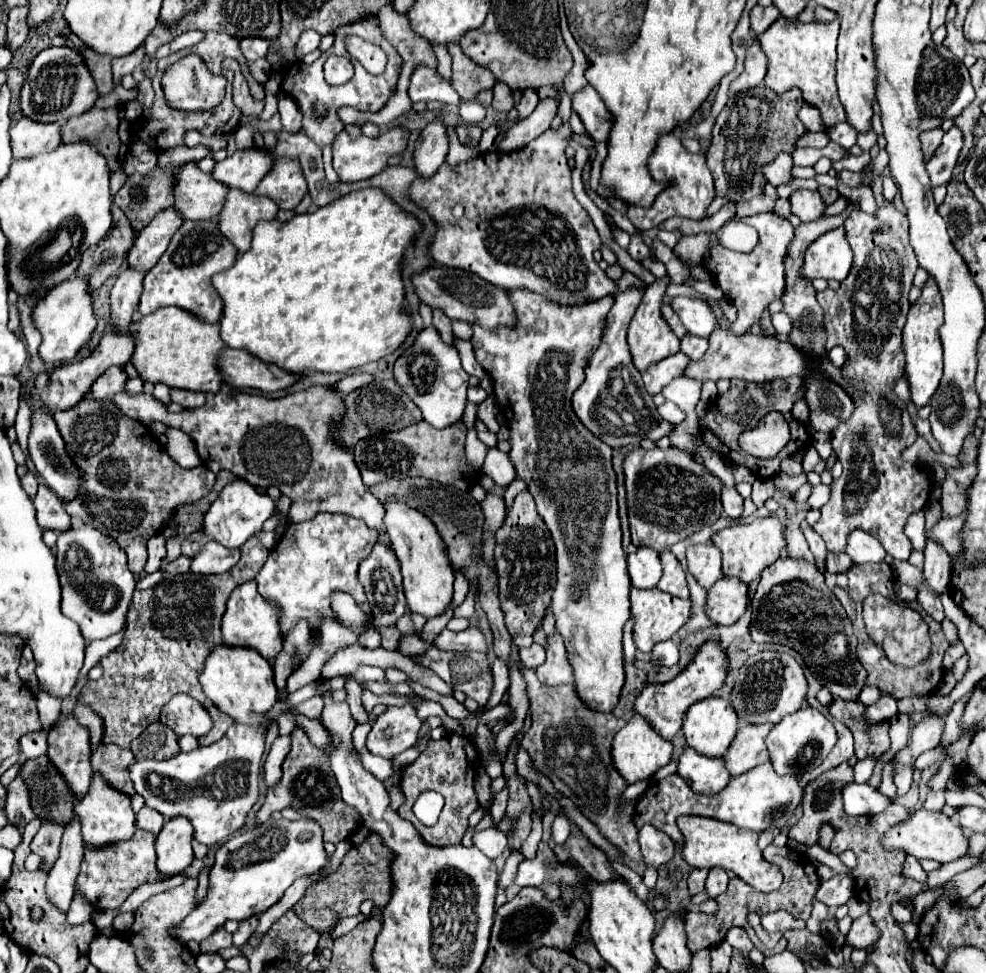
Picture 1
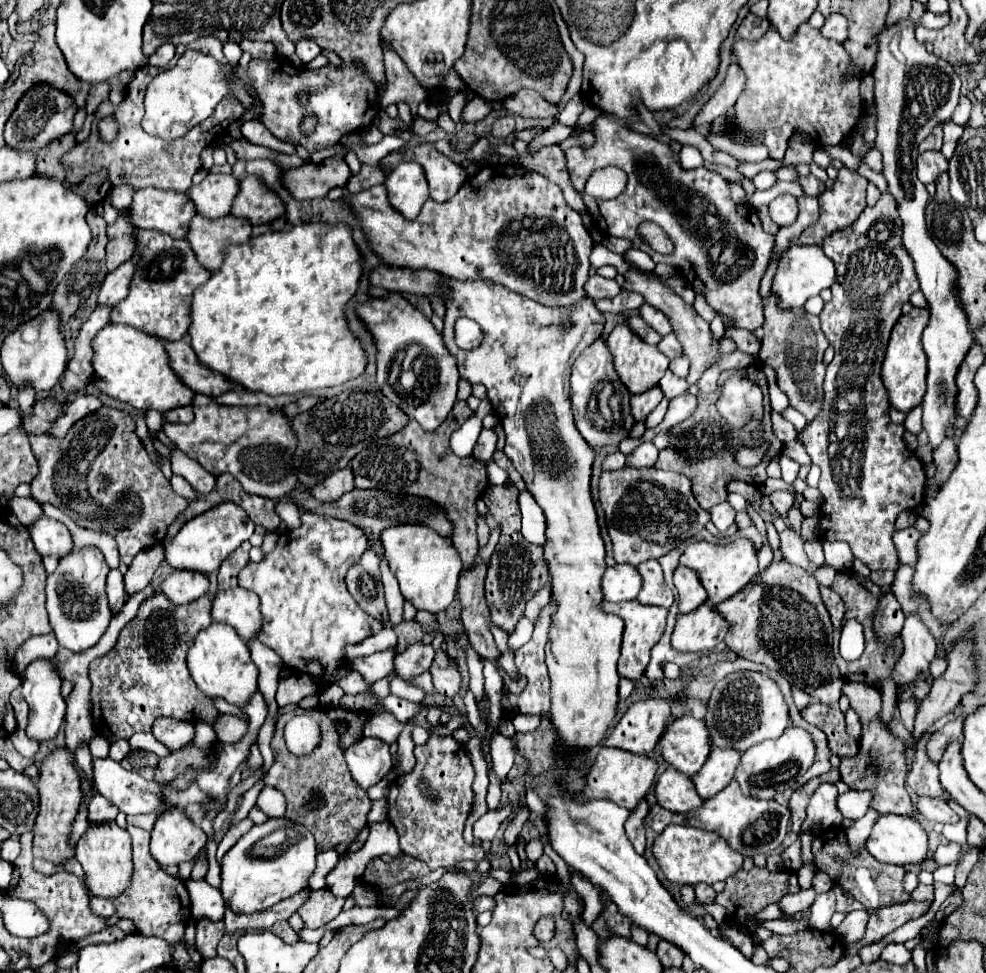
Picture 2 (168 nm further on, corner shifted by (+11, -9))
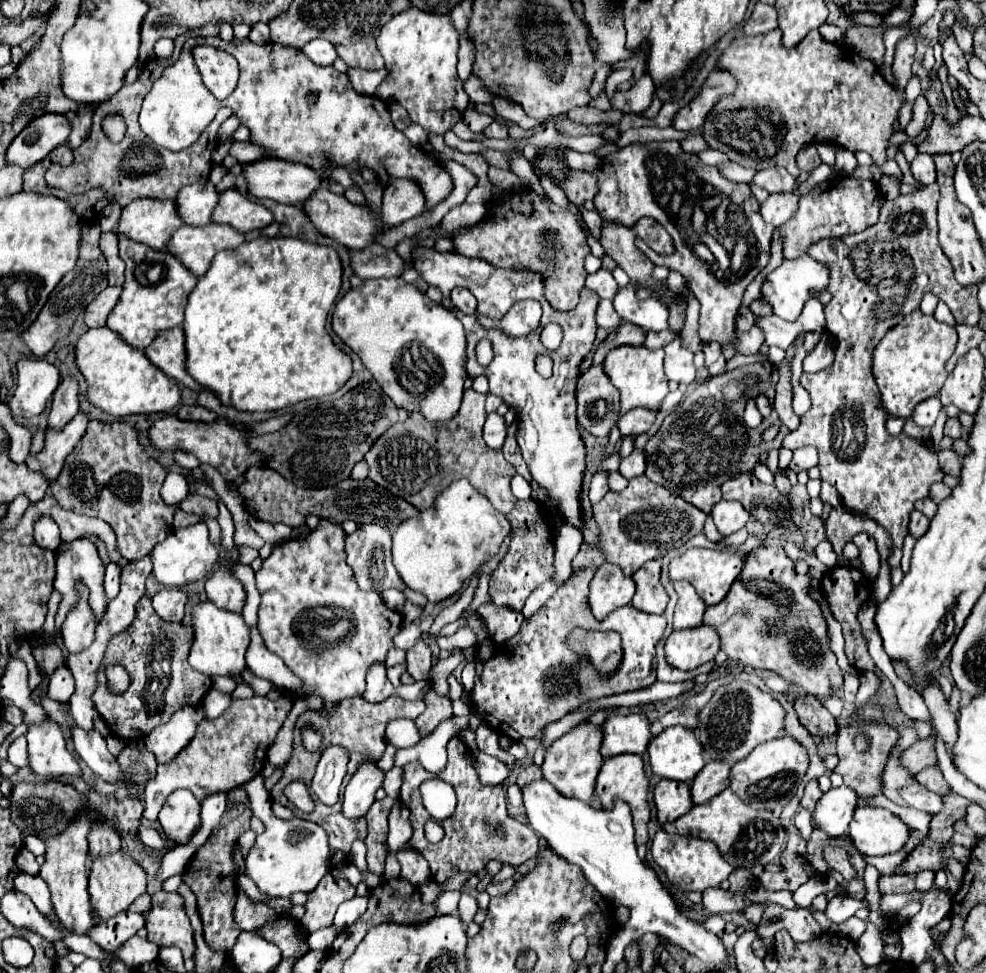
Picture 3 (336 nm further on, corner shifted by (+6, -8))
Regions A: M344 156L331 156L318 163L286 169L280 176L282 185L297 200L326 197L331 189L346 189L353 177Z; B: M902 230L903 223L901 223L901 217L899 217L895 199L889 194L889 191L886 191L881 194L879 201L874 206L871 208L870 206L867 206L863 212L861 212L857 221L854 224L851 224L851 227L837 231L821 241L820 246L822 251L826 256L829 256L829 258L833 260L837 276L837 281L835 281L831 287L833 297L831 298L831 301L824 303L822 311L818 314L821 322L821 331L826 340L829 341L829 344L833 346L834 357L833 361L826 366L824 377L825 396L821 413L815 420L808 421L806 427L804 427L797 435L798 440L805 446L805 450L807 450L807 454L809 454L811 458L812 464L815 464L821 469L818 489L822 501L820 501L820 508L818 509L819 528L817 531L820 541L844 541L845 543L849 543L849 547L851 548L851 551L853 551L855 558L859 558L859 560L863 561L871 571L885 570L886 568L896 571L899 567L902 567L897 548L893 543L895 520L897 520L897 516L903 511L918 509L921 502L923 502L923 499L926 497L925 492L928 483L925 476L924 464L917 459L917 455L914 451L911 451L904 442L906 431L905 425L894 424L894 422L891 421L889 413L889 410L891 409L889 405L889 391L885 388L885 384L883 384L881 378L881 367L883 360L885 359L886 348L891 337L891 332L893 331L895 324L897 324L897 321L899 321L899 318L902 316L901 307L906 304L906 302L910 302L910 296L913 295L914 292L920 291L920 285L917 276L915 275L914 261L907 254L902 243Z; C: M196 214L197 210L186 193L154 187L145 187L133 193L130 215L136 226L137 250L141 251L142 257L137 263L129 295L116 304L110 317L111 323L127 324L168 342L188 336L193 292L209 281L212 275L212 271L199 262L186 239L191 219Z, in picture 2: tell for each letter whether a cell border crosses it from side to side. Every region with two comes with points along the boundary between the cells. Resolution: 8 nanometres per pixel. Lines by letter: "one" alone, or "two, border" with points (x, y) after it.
A: one
B: one
C: two, border (136, 229), (150, 228), (161, 231), (173, 238), (185, 239)

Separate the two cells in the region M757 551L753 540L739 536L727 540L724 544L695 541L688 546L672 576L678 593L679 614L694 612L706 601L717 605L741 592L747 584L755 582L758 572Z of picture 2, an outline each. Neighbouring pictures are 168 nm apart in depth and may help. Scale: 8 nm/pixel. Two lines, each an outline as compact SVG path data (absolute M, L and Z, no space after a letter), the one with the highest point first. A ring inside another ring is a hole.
M739 536L727 540L724 544L695 541L686 548L679 562L680 565L697 571L702 588L705 588L706 595L708 595L709 603L717 605L741 592L747 584L755 582L758 572L757 551L753 540Z
M677 565L672 576L677 589L679 614L684 615L696 611L701 604L708 601L705 588L702 588L701 579L697 571L685 565Z

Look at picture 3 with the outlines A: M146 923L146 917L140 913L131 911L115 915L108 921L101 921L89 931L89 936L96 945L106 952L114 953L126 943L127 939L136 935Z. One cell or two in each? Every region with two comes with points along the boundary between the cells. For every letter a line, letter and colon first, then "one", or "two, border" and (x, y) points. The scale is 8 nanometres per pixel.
A: one

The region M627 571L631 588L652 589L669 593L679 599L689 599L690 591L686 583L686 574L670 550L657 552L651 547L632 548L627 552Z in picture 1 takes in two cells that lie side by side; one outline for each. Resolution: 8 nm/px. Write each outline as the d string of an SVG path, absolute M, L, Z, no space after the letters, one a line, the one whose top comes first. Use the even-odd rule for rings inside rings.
M651 547L632 548L627 552L627 571L631 588L652 589L662 576L659 552Z
M670 550L659 552L662 576L657 583L660 591L679 599L689 599L690 591L686 583L686 574Z

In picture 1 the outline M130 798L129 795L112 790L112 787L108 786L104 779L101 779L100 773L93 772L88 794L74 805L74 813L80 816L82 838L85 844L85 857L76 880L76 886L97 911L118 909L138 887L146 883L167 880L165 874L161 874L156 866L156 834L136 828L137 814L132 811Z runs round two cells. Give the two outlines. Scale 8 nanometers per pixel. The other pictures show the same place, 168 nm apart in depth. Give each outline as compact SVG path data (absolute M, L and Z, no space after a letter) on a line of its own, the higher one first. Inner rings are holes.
M93 772L88 794L80 802L75 802L74 813L80 816L81 832L85 846L91 850L101 850L109 846L115 846L116 843L128 842L134 838L137 831L137 814L132 811L131 796L121 794L120 791L112 790L101 779L98 772Z
M137 829L134 838L129 839L128 842L116 843L115 846L101 850L84 847L85 857L76 880L76 886L95 910L118 909L138 887L146 883L167 880L165 874L161 874L156 866L155 842L156 834Z

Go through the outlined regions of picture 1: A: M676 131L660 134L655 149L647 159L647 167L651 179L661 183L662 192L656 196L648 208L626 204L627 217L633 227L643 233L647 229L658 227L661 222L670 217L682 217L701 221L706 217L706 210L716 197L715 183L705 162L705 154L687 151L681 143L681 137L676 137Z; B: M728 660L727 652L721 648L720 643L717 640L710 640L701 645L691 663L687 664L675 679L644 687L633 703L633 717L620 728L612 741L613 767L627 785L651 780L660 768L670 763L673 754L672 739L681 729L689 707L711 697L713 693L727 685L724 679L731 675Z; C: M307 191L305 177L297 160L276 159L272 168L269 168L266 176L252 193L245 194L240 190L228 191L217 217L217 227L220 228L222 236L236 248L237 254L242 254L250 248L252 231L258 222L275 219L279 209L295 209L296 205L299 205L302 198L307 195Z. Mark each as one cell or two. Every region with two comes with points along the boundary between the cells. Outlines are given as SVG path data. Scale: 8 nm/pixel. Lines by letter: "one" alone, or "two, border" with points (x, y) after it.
A: one
B: two, border (633, 716), (636, 715), (644, 719), (663, 739), (670, 742)
C: two, border (251, 193), (270, 198), (279, 208)

